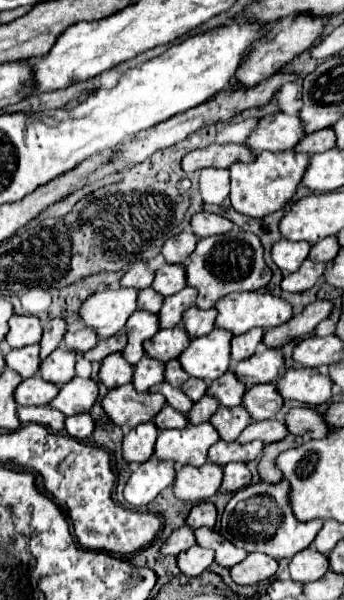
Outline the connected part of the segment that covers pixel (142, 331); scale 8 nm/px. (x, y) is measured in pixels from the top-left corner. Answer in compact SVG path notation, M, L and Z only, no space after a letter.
M136 310L126 324L126 336L128 336L128 344L122 350L122 356L126 358L128 364L138 364L138 360L144 354L142 342L152 338L156 332L160 330L158 326L158 316L152 312L144 312L144 310Z

